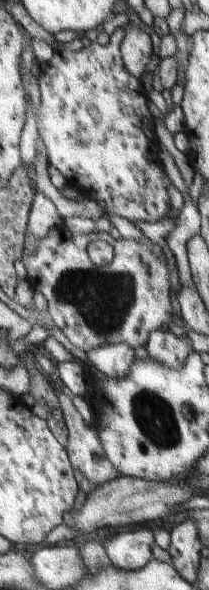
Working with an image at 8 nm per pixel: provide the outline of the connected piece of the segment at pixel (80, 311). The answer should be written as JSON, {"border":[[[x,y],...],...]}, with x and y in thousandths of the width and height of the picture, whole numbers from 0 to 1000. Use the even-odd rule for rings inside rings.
{"border":[[[278,385],[201,408],[172,429],[124,434],[120,439],[110,432],[110,442],[172,490],[220,508],[220,527],[263,553],[344,585],[392,592],[411,600],[507,583],[612,583],[641,592],[660,588],[699,592],[722,566],[751,563],[775,551],[813,551],[813,547],[880,559],[900,558],[866,537],[833,534],[833,524],[813,517],[804,442],[794,442],[794,429],[766,417],[699,417],[593,402],[545,405],[517,393],[364,397],[306,385]],[[464,405],[502,407],[541,419],[545,436],[526,447],[469,451],[431,439],[421,412]]]}

